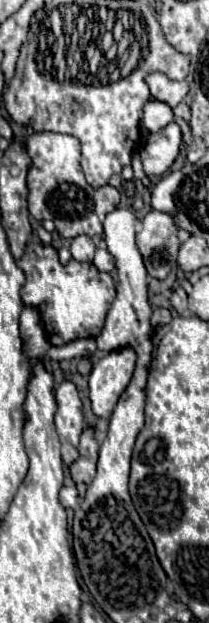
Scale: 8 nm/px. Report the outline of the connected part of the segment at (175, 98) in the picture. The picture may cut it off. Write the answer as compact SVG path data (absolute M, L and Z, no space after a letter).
M149 75L147 77L151 97L157 101L165 101L171 107L175 107L179 101L185 99L185 95L189 93L189 81L191 81L191 77L185 81L171 81L165 75Z

